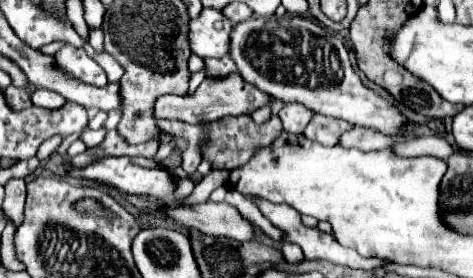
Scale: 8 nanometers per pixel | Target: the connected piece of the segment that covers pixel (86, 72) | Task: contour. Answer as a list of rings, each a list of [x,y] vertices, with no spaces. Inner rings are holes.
[[[65,45],[53,55],[53,59],[55,59],[57,69],[61,69],[63,73],[75,77],[81,83],[95,85],[95,87],[103,87],[107,83],[105,71],[93,61],[93,57],[89,57],[85,53],[85,49]]]

